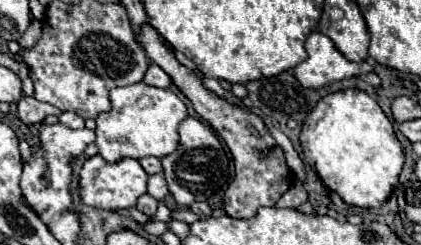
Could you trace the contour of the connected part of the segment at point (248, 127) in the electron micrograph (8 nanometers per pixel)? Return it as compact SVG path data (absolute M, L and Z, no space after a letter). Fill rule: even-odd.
M143 24L143 30L139 30L139 34L135 34L135 40L143 46L147 58L153 64L161 66L171 76L173 84L191 100L195 112L213 126L213 130L225 140L227 148L231 150L233 162L235 162L235 180L229 184L227 192L223 194L225 214L231 218L253 218L257 214L257 208L275 206L277 200L291 186L291 172L287 168L281 146L275 142L275 138L271 136L265 122L251 110L231 104L229 100L219 98L217 94L207 90L203 86L201 78L191 68L177 62L173 50L163 42L163 38L159 36L159 32L153 26Z

